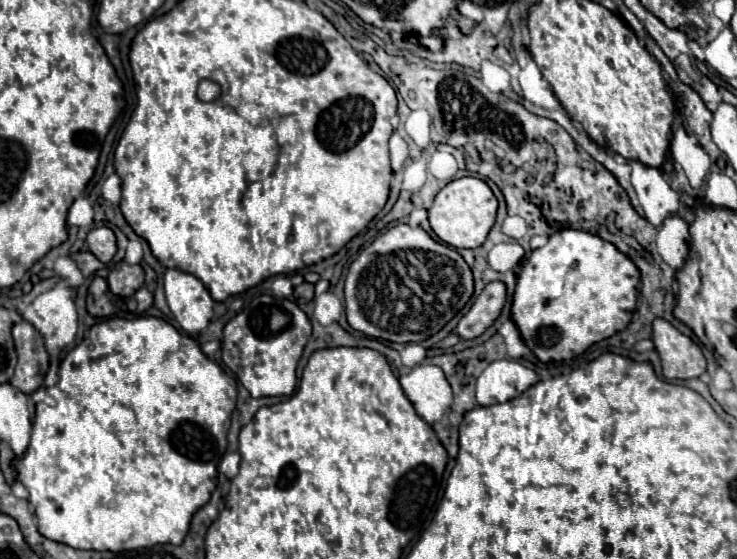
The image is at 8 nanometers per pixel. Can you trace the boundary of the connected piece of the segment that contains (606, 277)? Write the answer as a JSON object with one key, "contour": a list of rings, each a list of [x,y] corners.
{"contour":[[[568,228],[552,234],[548,244],[524,262],[514,292],[512,320],[538,360],[570,360],[630,324],[638,284],[640,270],[614,244],[586,230]]]}

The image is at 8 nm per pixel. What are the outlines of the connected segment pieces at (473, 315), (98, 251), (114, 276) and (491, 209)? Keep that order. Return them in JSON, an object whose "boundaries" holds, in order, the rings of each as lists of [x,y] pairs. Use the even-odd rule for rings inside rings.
{"boundaries":[[[[496,280],[486,284],[482,294],[474,300],[468,314],[464,314],[458,322],[460,338],[476,338],[484,334],[486,328],[494,324],[506,304],[506,284]]],[[[100,226],[88,232],[88,250],[100,260],[110,262],[116,254],[116,236],[108,226]]],[[[124,260],[118,262],[108,274],[108,286],[118,296],[132,296],[144,284],[142,266],[130,266]]],[[[458,178],[446,184],[432,208],[428,210],[428,220],[436,236],[454,246],[454,248],[478,248],[484,244],[490,228],[496,222],[496,210],[498,210],[498,200],[492,192],[492,188],[480,180],[480,178]]]]}

